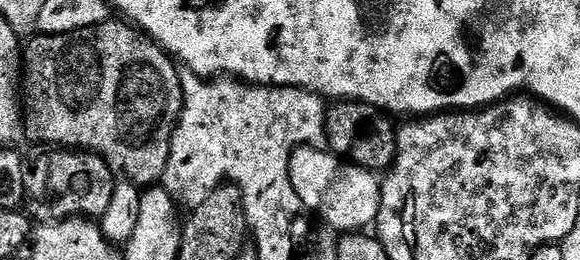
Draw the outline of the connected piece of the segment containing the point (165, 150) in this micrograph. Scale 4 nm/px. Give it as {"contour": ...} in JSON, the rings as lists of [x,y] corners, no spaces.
{"contour":[[[111,19],[71,33],[38,33],[34,35],[27,45],[25,42],[20,53],[20,97],[24,102],[25,136],[27,133],[32,140],[39,141],[42,145],[63,145],[61,148],[66,151],[85,151],[103,157],[115,175],[121,175],[125,180],[139,187],[154,187],[161,182],[164,171],[168,167],[172,135],[182,114],[182,78],[174,58],[141,29],[125,20]]]}

